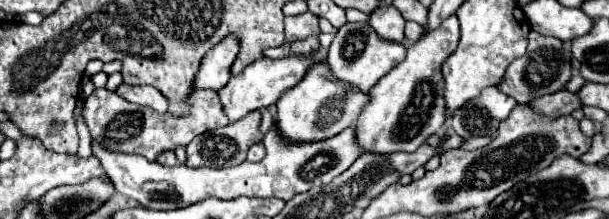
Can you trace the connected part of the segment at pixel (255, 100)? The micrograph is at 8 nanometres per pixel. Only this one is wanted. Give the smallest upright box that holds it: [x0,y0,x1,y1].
[217,55,321,121]

